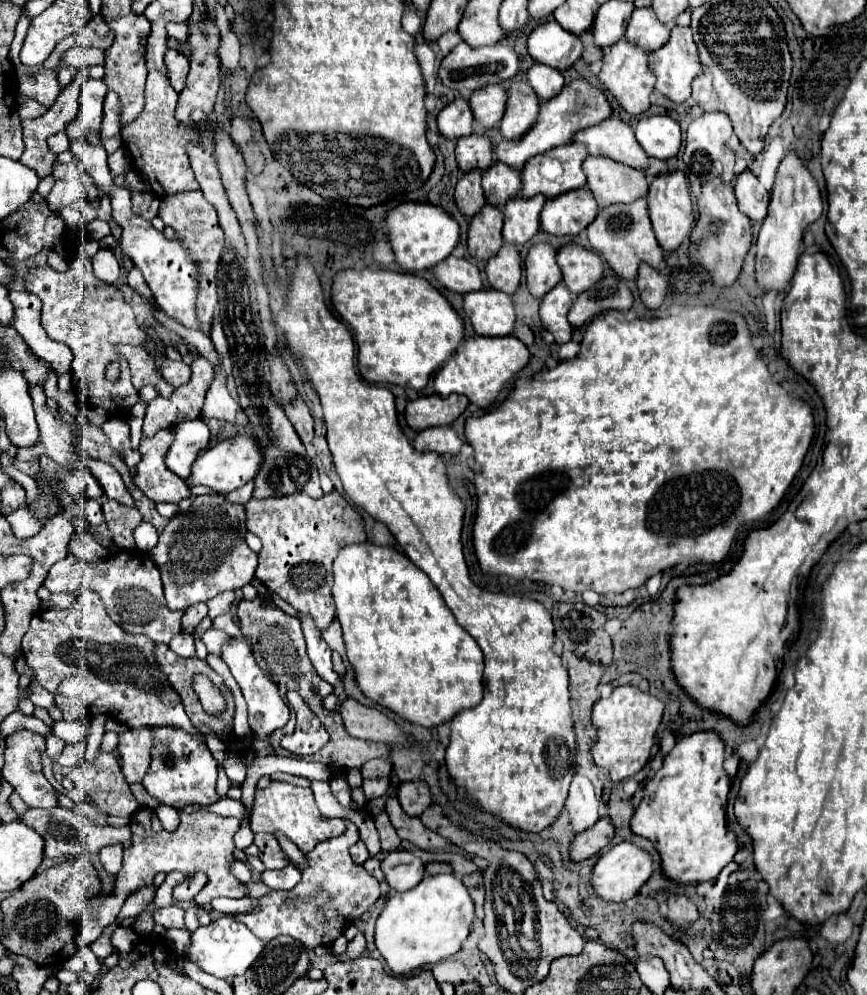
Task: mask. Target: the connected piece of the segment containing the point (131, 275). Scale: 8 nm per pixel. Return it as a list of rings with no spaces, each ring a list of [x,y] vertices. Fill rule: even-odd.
[[[133,267],[127,275],[127,281],[129,286],[144,299],[150,300],[152,298],[152,292],[147,286],[141,271],[137,267]]]

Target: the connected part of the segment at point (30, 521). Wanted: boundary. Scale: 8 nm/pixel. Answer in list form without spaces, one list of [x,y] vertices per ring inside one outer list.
[[[17,508],[15,512],[11,512],[7,516],[7,522],[11,524],[13,534],[21,540],[25,540],[29,536],[35,536],[41,530],[41,522],[37,522],[37,518],[33,518],[29,514],[29,510],[25,510],[25,508]]]

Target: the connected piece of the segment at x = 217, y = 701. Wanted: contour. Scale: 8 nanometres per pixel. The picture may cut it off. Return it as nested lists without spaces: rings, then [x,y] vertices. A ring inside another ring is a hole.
[[[195,674],[193,676],[193,690],[195,694],[199,696],[201,704],[203,704],[203,710],[207,714],[213,714],[213,716],[221,716],[225,712],[225,698],[219,690],[219,686],[215,686],[207,676],[203,674]]]

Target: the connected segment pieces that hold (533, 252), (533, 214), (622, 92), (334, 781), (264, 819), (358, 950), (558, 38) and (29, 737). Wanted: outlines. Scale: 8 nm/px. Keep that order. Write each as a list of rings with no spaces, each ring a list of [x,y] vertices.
[[[541,242],[535,244],[525,258],[527,288],[535,298],[543,298],[553,286],[561,282],[561,270],[555,262],[555,248]]]
[[[541,194],[533,198],[515,196],[505,204],[505,226],[503,226],[503,240],[507,244],[523,246],[527,240],[535,236],[539,230],[539,214],[543,210],[545,198]]]
[[[625,38],[615,42],[603,56],[603,68],[599,72],[599,82],[603,88],[615,98],[615,102],[629,114],[643,114],[649,110],[651,102],[649,96],[655,88],[655,78],[649,74],[649,64],[647,64],[647,54],[643,50],[637,50],[631,46]]]
[[[332,778],[329,785],[331,790],[333,790],[333,794],[339,798],[339,802],[343,806],[349,806],[349,802],[351,802],[351,788],[349,788],[347,781],[341,778]]]
[[[271,782],[261,792],[255,792],[255,804],[253,804],[253,818],[251,818],[251,830],[253,832],[275,832],[281,830],[291,842],[299,846],[301,852],[313,850],[317,842],[329,840],[333,836],[341,836],[343,820],[323,820],[317,806],[313,792],[309,788],[299,788],[285,782]]]
[[[359,932],[359,934],[347,944],[347,952],[345,952],[343,956],[339,956],[339,960],[343,960],[343,962],[353,962],[355,958],[363,956],[363,952],[365,952],[365,936]]]
[[[555,20],[539,24],[529,34],[527,46],[535,62],[549,64],[557,70],[569,68],[581,56],[579,36],[563,30]]]
[[[27,730],[15,732],[7,736],[7,748],[5,748],[5,766],[3,766],[3,778],[15,788],[15,792],[21,796],[25,804],[33,804],[37,808],[55,808],[57,806],[57,792],[47,782],[47,778],[41,772],[41,752],[45,750],[45,738]]]

